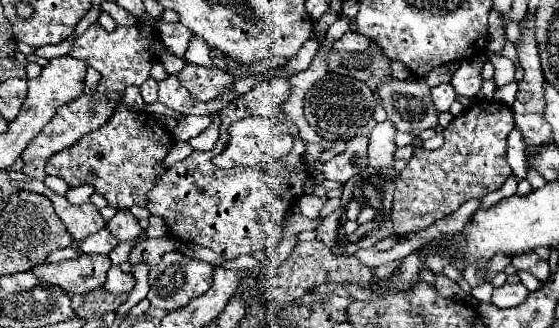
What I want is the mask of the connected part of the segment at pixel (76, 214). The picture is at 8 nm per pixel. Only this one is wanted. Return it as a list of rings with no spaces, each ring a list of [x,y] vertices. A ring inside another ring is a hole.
[[[29,181],[29,183],[21,183],[19,187],[25,187],[29,191],[37,191],[41,195],[45,195],[47,199],[51,199],[55,213],[59,215],[59,219],[63,221],[63,225],[67,227],[67,231],[71,233],[71,237],[75,241],[83,241],[85,237],[89,237],[91,233],[97,233],[99,229],[103,229],[107,223],[103,221],[103,217],[99,215],[99,209],[93,203],[83,203],[83,205],[71,205],[63,195],[57,195],[53,191],[49,191],[43,181]]]

